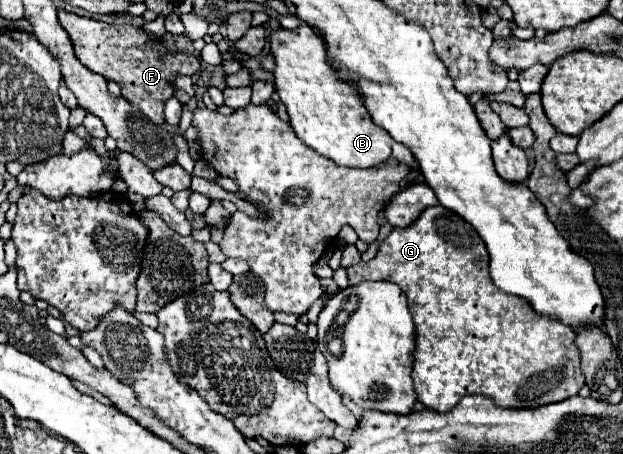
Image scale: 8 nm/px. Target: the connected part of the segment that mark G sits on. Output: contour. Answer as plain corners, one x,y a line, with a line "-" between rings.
443,206
427,208
405,228
393,228
381,242
377,256
369,262
349,266
347,276
351,284
389,280
405,292
417,330
413,364
415,392
417,400
435,412
455,408
467,394
483,394
505,408
539,408
575,396
585,384
579,368
575,330
539,316
523,298
499,292
489,278
489,256
481,236
461,216

